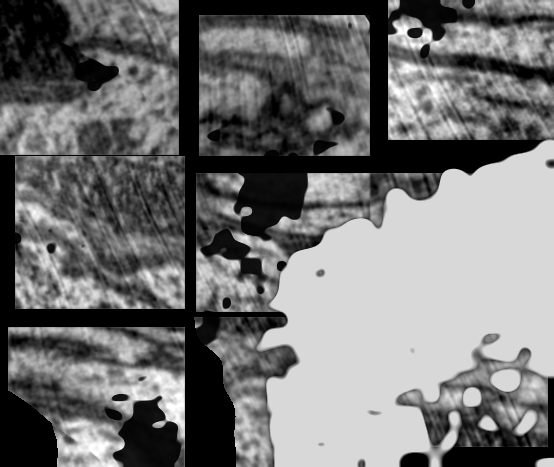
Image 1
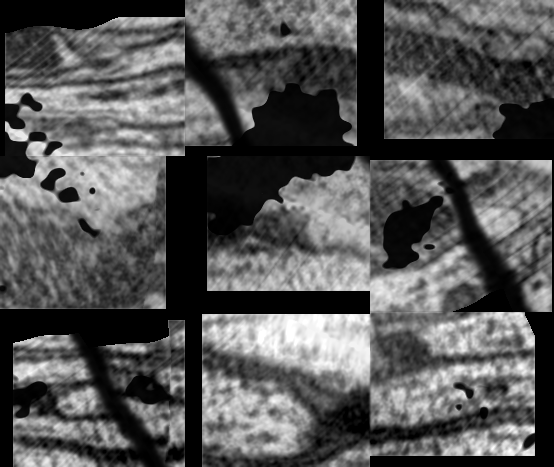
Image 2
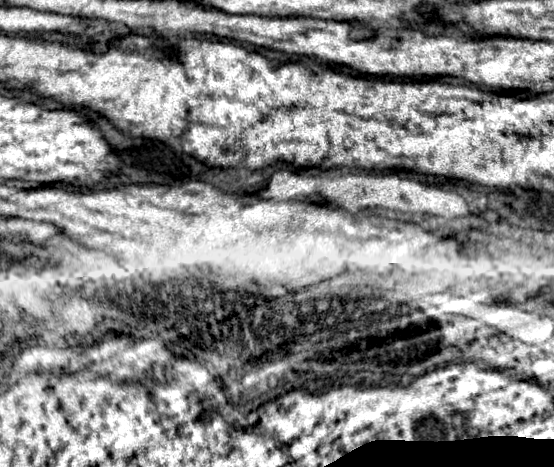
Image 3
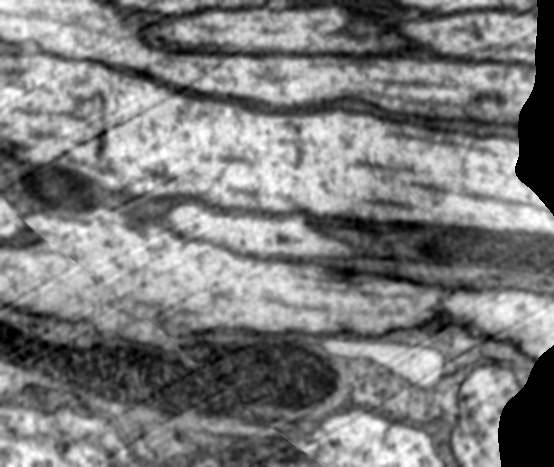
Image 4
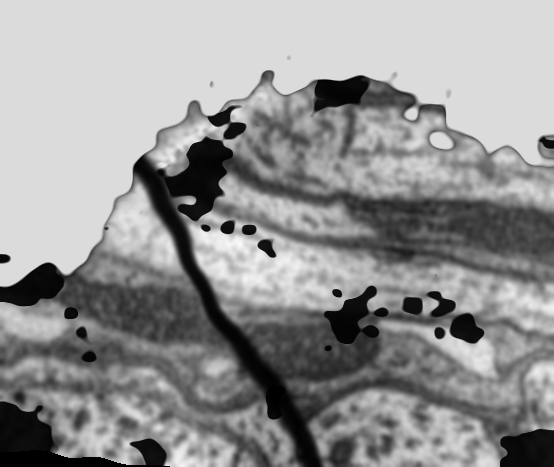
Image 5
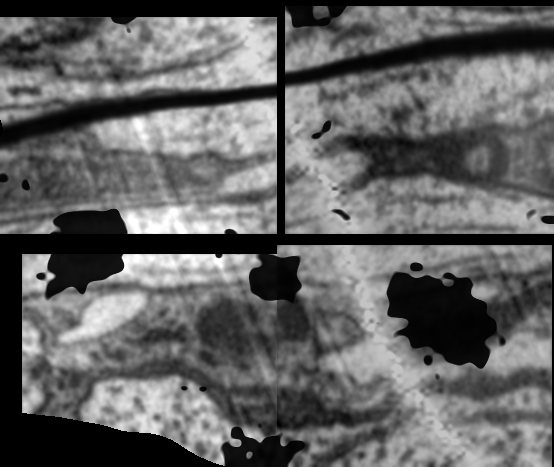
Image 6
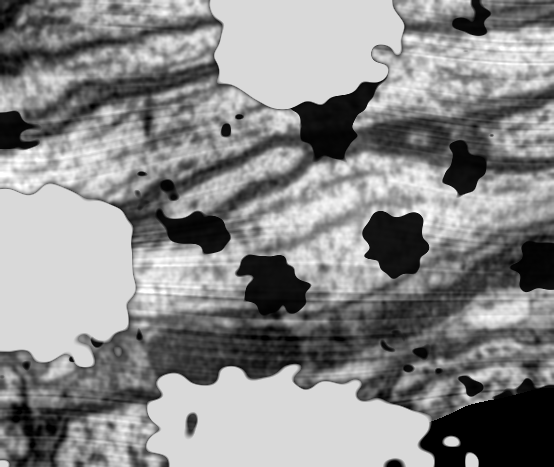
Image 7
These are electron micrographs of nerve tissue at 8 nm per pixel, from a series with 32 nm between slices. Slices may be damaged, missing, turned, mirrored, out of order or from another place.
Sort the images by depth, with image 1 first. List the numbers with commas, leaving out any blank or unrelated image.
1, 3, 2, 4, 5, 7, 6

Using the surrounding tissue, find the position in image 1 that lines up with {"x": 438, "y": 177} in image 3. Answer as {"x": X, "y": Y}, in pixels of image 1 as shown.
{"x": 286, "y": 19}

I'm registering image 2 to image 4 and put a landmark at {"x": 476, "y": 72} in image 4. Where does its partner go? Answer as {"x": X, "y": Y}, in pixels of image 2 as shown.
{"x": 485, "y": 366}

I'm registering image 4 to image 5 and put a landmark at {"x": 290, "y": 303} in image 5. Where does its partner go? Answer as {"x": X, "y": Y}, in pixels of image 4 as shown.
{"x": 234, "y": 324}

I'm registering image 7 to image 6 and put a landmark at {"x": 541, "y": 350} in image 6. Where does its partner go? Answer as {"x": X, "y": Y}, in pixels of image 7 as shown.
{"x": 491, "y": 317}

